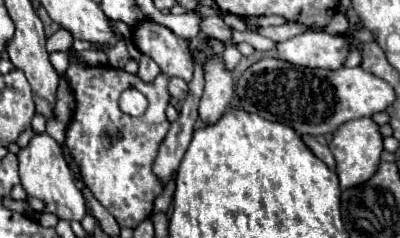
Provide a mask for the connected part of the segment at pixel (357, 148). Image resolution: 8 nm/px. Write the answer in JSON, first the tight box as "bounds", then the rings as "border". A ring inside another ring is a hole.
{"bounds":[330,117,384,189],"border":[[[364,117],[364,119],[354,119],[354,121],[344,123],[334,133],[334,139],[330,143],[330,151],[336,157],[336,171],[340,177],[340,187],[348,189],[348,187],[356,187],[360,183],[366,183],[376,173],[376,167],[380,165],[382,149],[384,147],[382,147],[380,127],[374,119]]]}

